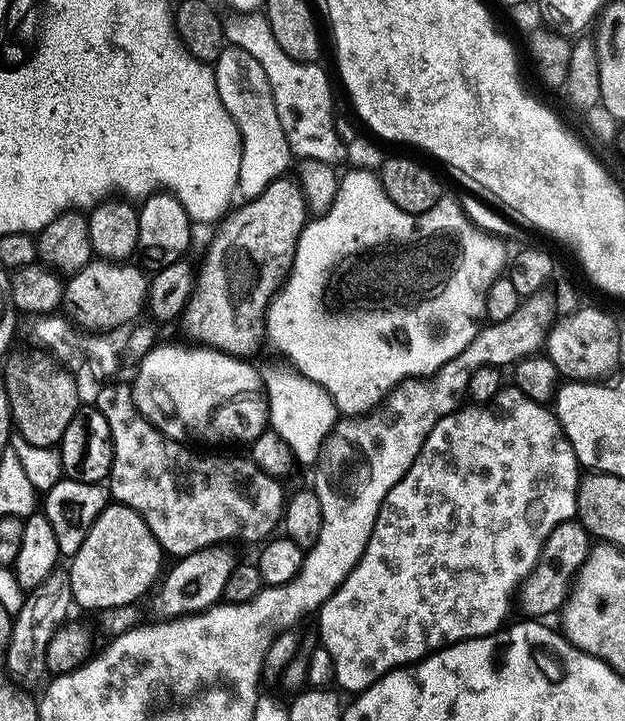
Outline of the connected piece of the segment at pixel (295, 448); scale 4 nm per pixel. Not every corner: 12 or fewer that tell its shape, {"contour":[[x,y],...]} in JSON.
{"contour":[[272,366],[271,431],[315,465],[337,421],[330,394]]}

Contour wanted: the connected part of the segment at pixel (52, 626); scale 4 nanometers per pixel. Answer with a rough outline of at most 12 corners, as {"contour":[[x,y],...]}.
{"contour":[[67,569],[31,589],[4,657],[15,679],[47,673],[50,638],[73,606]]}

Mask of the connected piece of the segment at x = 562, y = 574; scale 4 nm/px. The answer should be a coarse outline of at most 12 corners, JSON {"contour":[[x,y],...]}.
{"contour":[[575,518],[542,546],[518,589],[525,617],[559,613],[586,562]]}

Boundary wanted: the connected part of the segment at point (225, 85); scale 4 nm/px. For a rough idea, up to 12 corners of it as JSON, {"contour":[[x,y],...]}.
{"contour":[[227,45],[213,63],[239,128],[239,197],[257,197],[292,162],[269,78]]}

